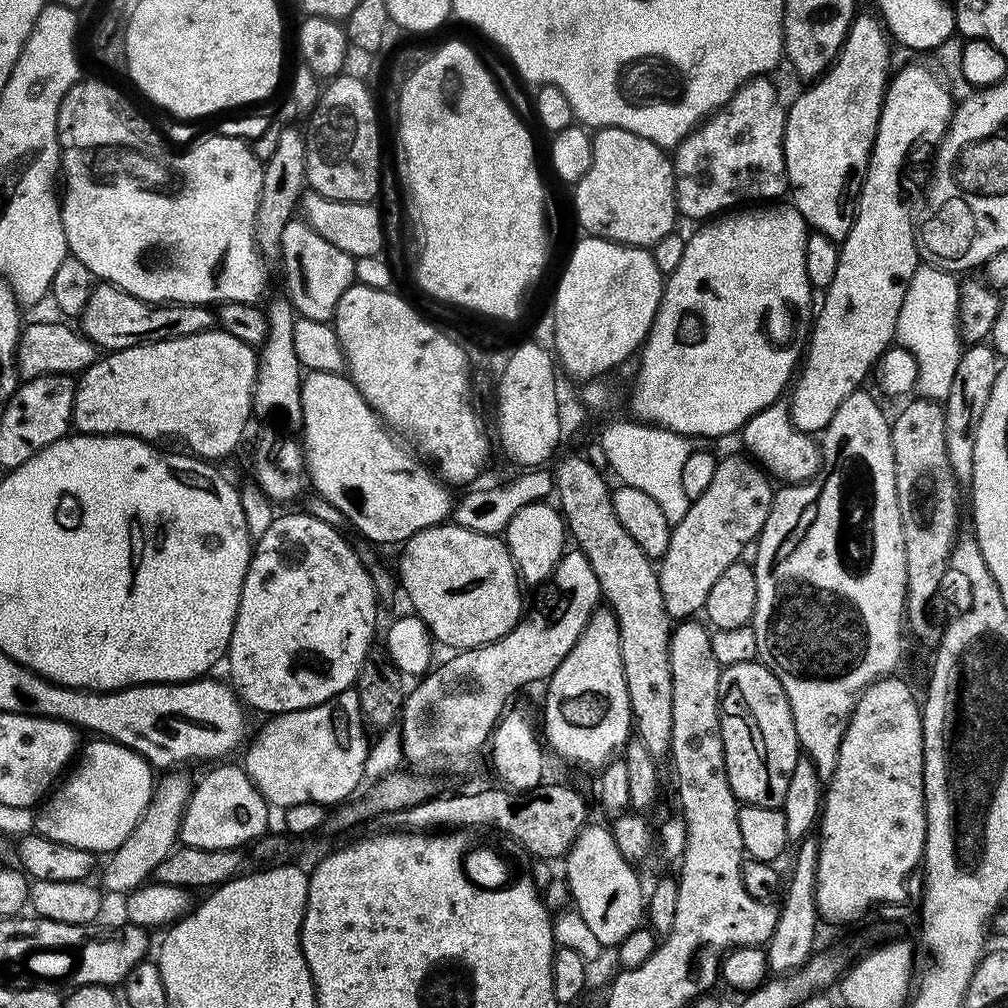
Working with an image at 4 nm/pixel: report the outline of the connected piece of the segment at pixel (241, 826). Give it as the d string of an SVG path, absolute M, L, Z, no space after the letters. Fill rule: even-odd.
M232 762L209 767L212 769L201 780L195 781L192 797L188 799L188 805L180 823L179 843L181 845L189 844L206 850L243 849L261 839L269 831L268 801L262 798L254 782L250 782L243 767L236 765L235 768L228 763Z

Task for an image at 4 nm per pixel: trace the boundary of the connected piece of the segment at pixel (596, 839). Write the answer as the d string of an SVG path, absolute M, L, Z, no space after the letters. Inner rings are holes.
M592 822L584 827L578 838L574 838L563 864L571 903L605 949L615 949L645 923L646 888L640 885L640 876L632 869L635 867L622 858L618 842L614 842L611 831L605 825L603 828Z

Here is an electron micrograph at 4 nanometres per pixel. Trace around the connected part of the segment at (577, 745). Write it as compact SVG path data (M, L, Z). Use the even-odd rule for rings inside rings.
M597 607L590 622L586 622L586 630L582 630L578 642L574 642L574 650L570 650L570 654L562 658L562 666L554 670L545 688L548 689L544 692L542 736L547 747L549 749L552 747L562 759L569 760L572 764L581 764L584 768L599 770L628 743L630 733L633 731L630 694L626 690L626 674L622 670L622 646L618 642L618 622L611 608Z

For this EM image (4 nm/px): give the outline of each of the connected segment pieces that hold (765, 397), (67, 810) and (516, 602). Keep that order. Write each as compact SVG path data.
M776 202L771 206L756 206L751 210L732 210L719 218L709 219L707 223L697 228L700 229L686 239L686 250L682 253L682 262L678 262L678 270L674 270L666 277L664 293L652 323L652 329L648 331L648 336L638 353L640 369L636 372L636 385L632 388L633 413L631 412L631 415L637 421L657 428L669 428L670 431L685 438L728 436L731 432L739 433L744 424L756 412L779 401L785 395L786 389L797 371L798 361L805 351L806 341L810 335L810 325L814 320L812 284L808 281L808 235L810 235L810 229L795 206L788 202Z
M103 738L89 740L92 741L85 748L83 745L79 749L78 759L67 773L68 781L66 776L35 813L35 831L66 846L110 854L130 838L134 826L142 818L152 797L154 769L126 746Z
M451 522L435 524L409 540L403 541L400 552L398 584L412 603L411 611L419 616L428 627L437 645L445 644L448 650L477 648L486 642L502 638L522 619L520 612L520 588L522 581L516 570L516 563L507 544L499 535L478 534Z

